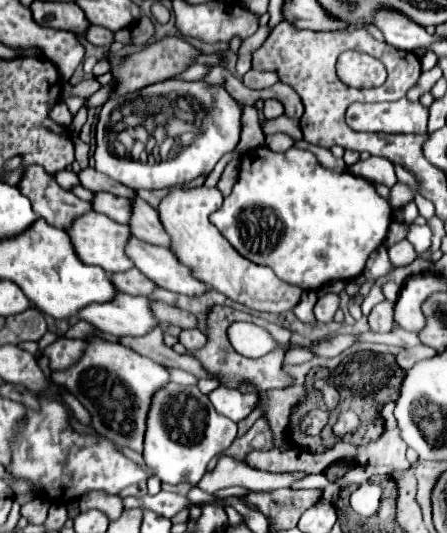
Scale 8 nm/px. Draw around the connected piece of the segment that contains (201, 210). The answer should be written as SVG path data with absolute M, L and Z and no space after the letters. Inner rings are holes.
M195 186L195 188L171 188L169 194L159 202L157 212L165 232L171 238L171 250L181 264L193 270L193 276L213 290L225 294L227 298L261 312L287 312L291 310L299 298L301 288L291 286L279 280L273 270L267 266L253 264L251 260L243 258L223 236L221 232L209 222L209 214L219 210L223 196L219 188L209 186Z

